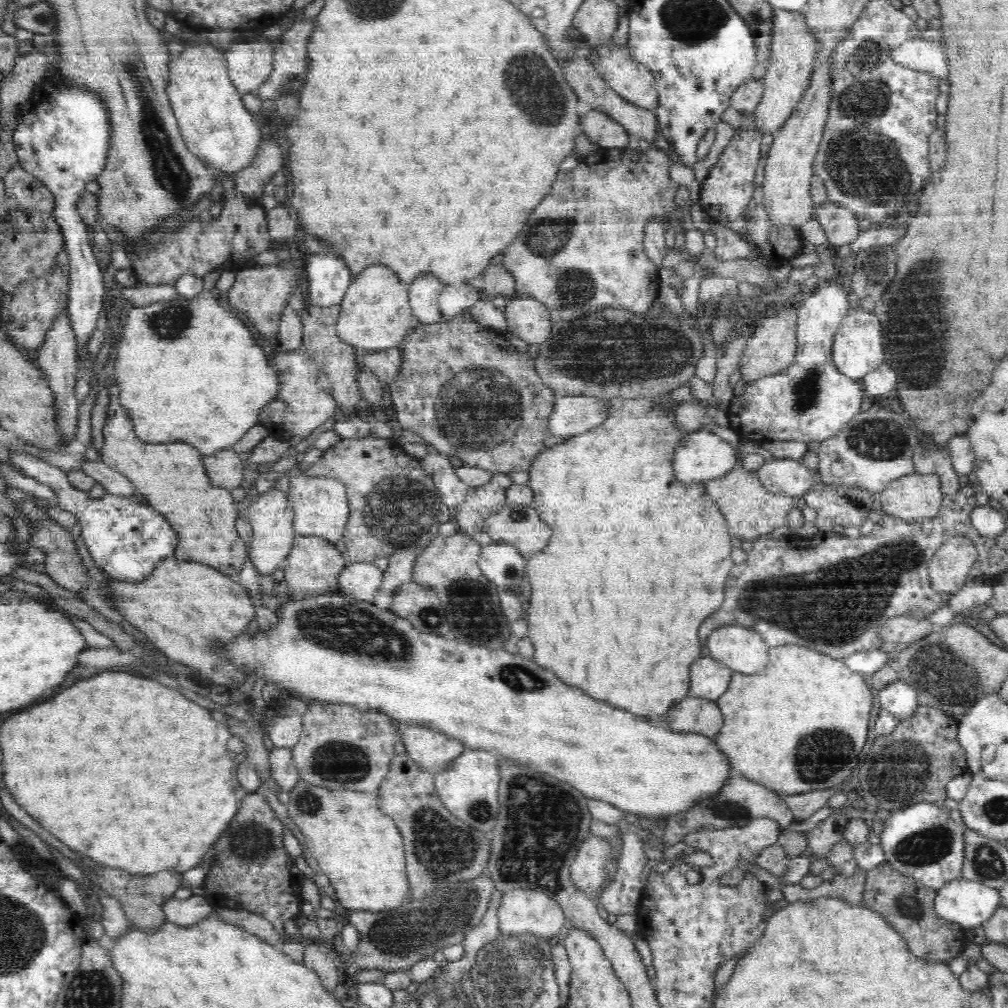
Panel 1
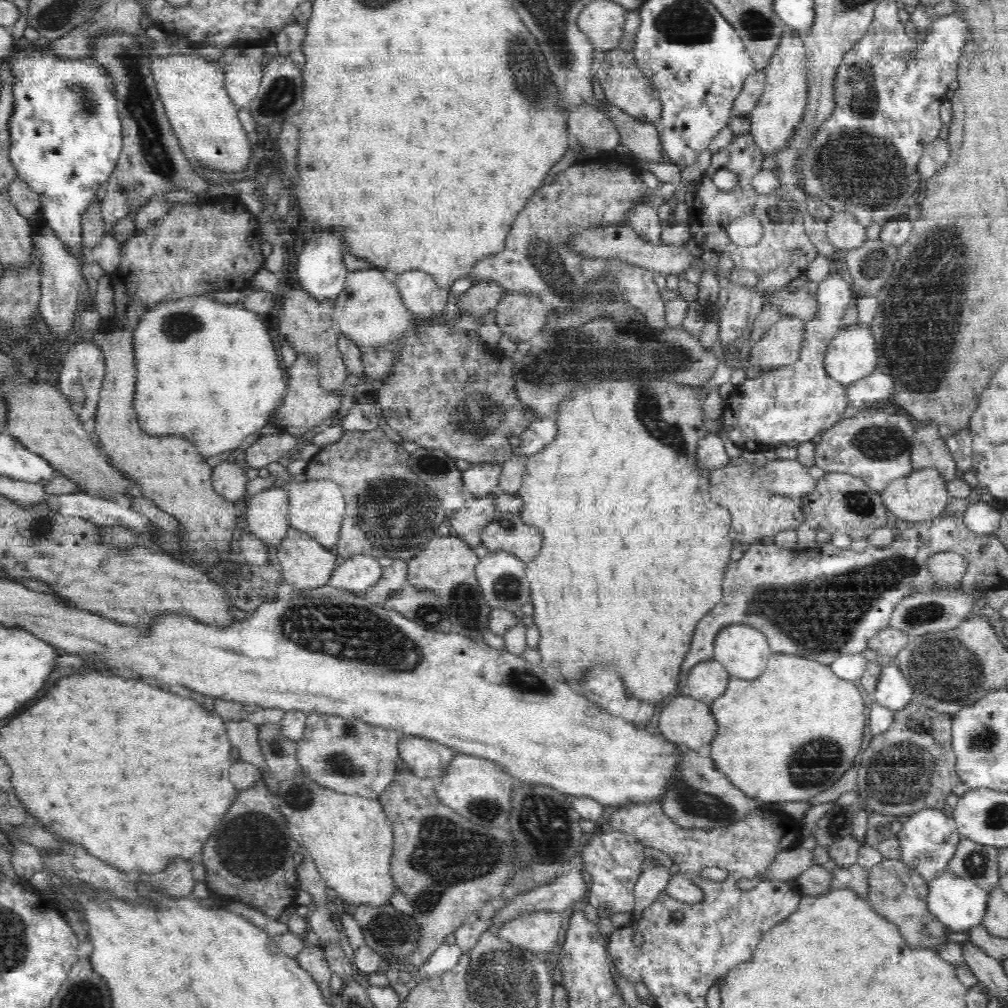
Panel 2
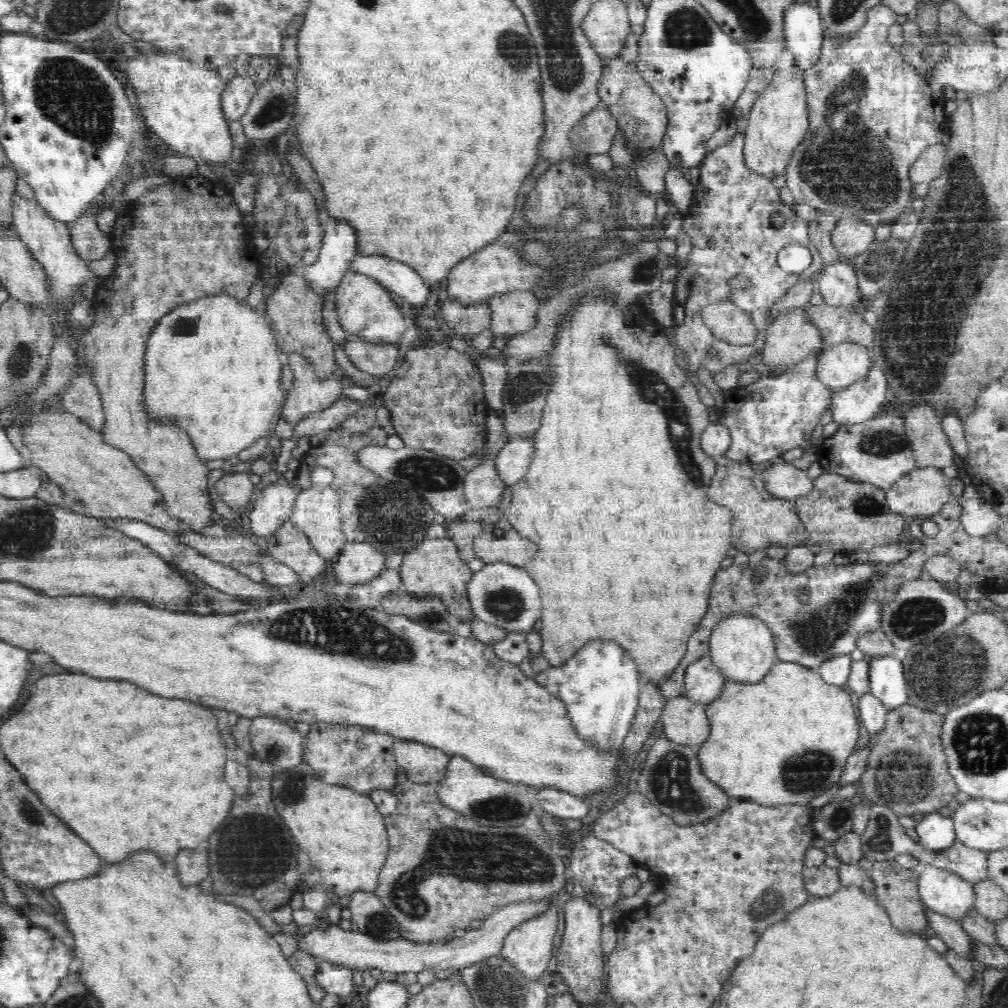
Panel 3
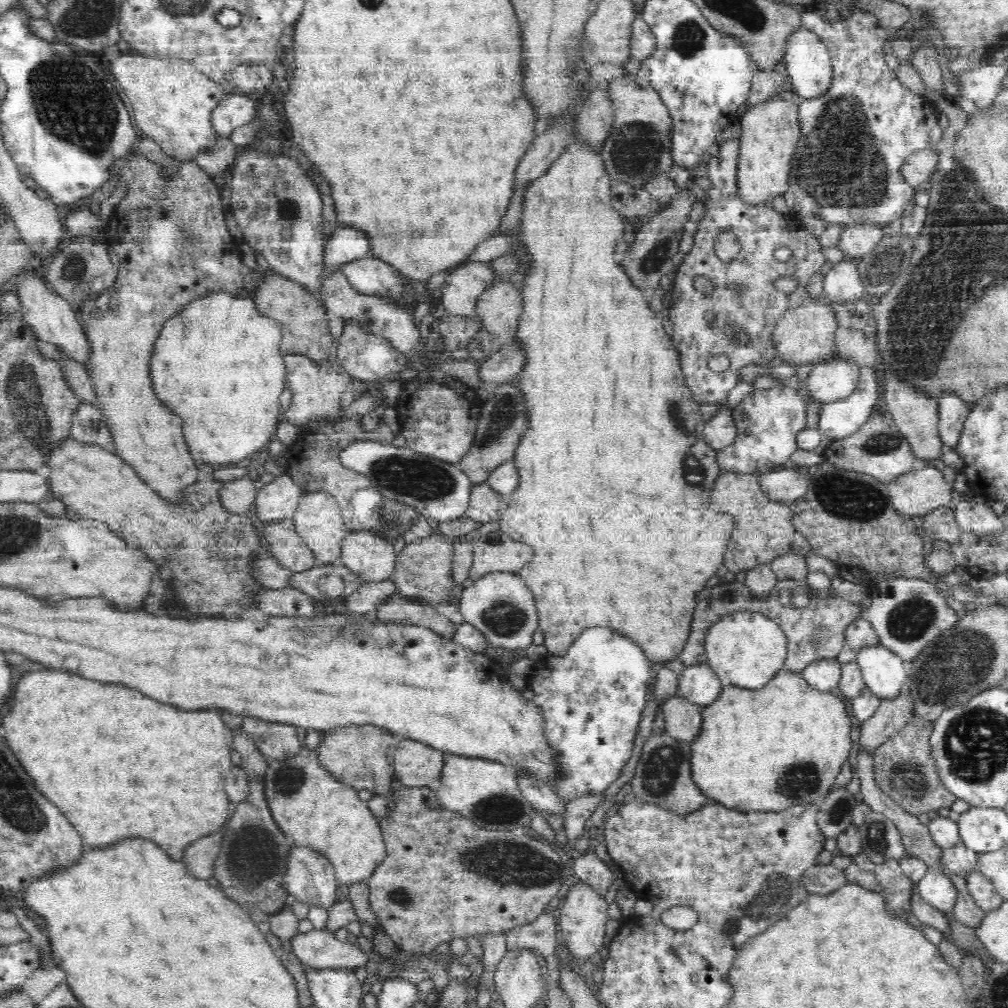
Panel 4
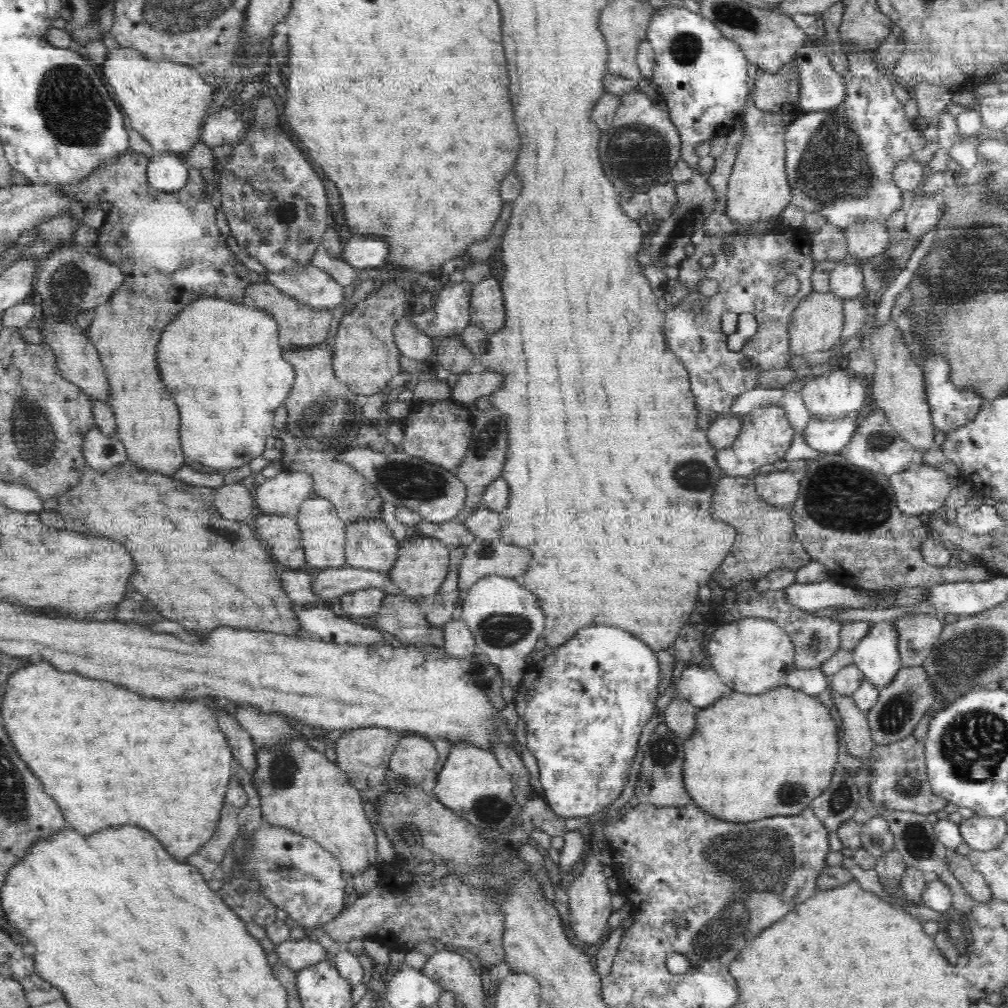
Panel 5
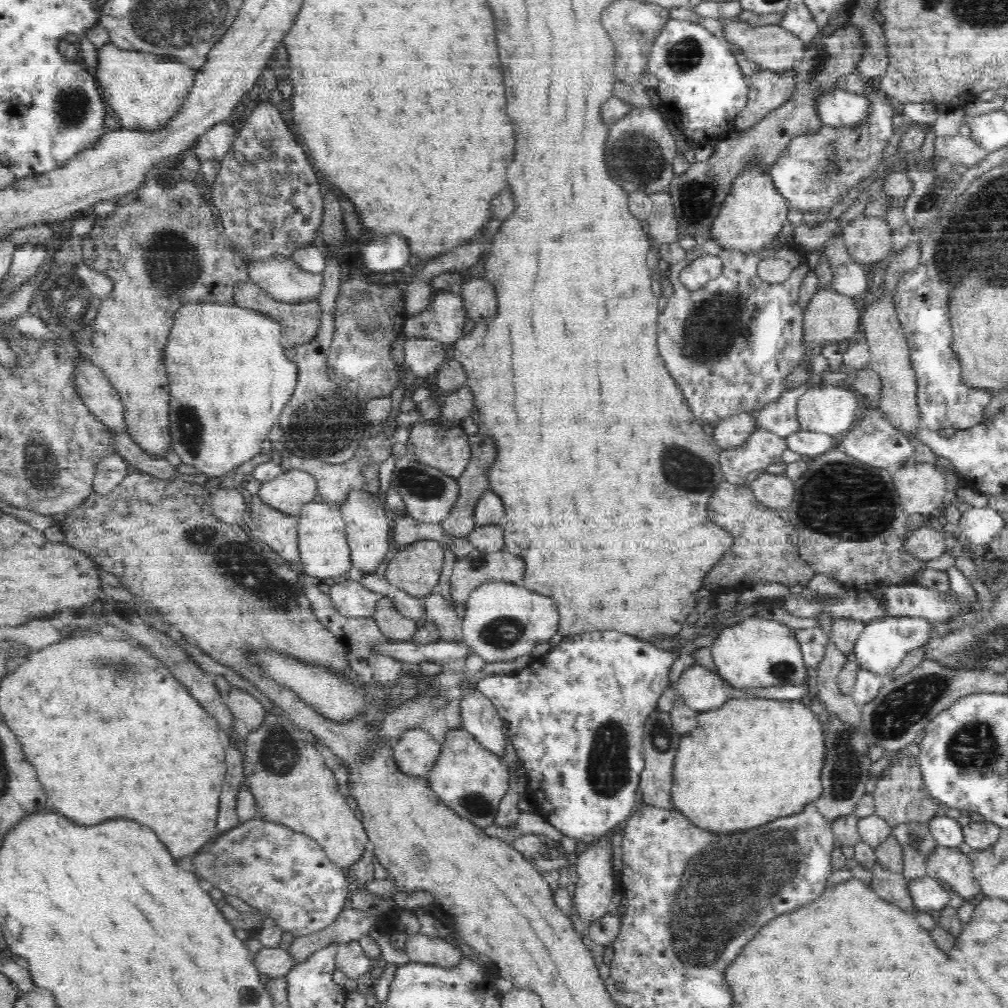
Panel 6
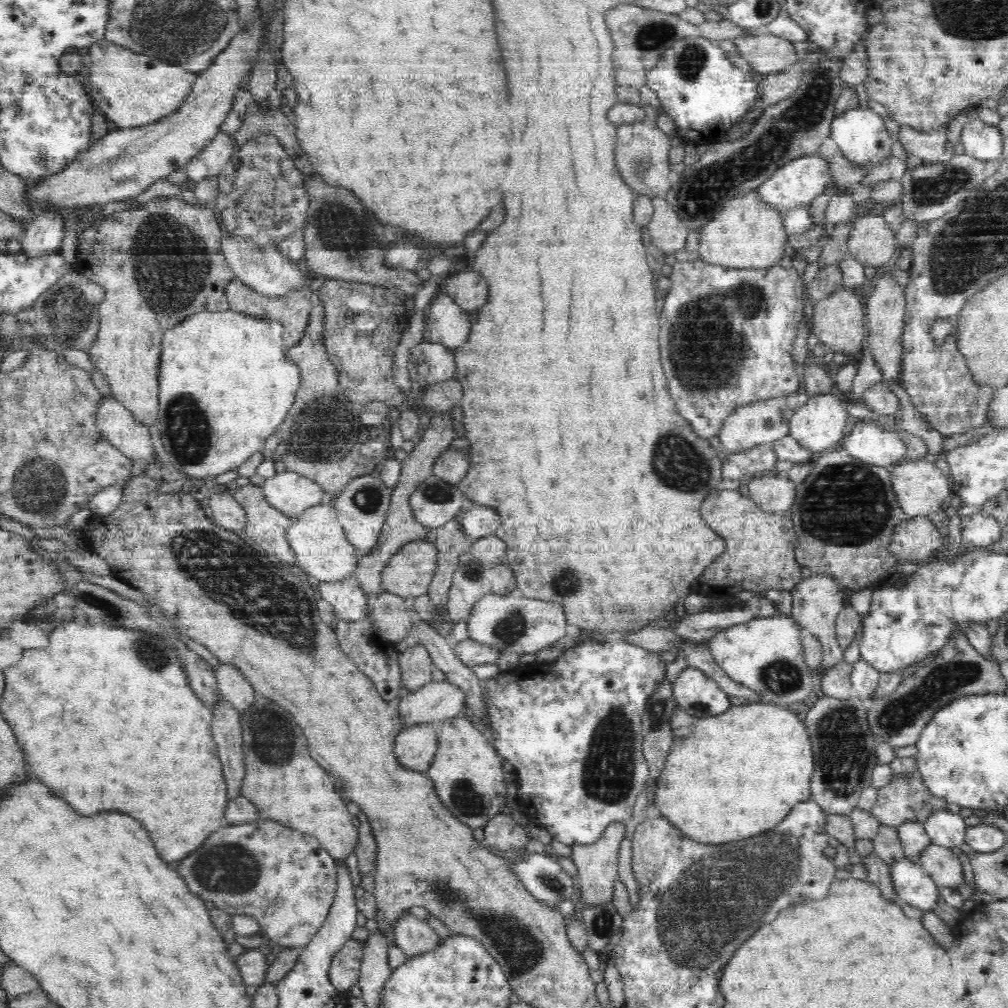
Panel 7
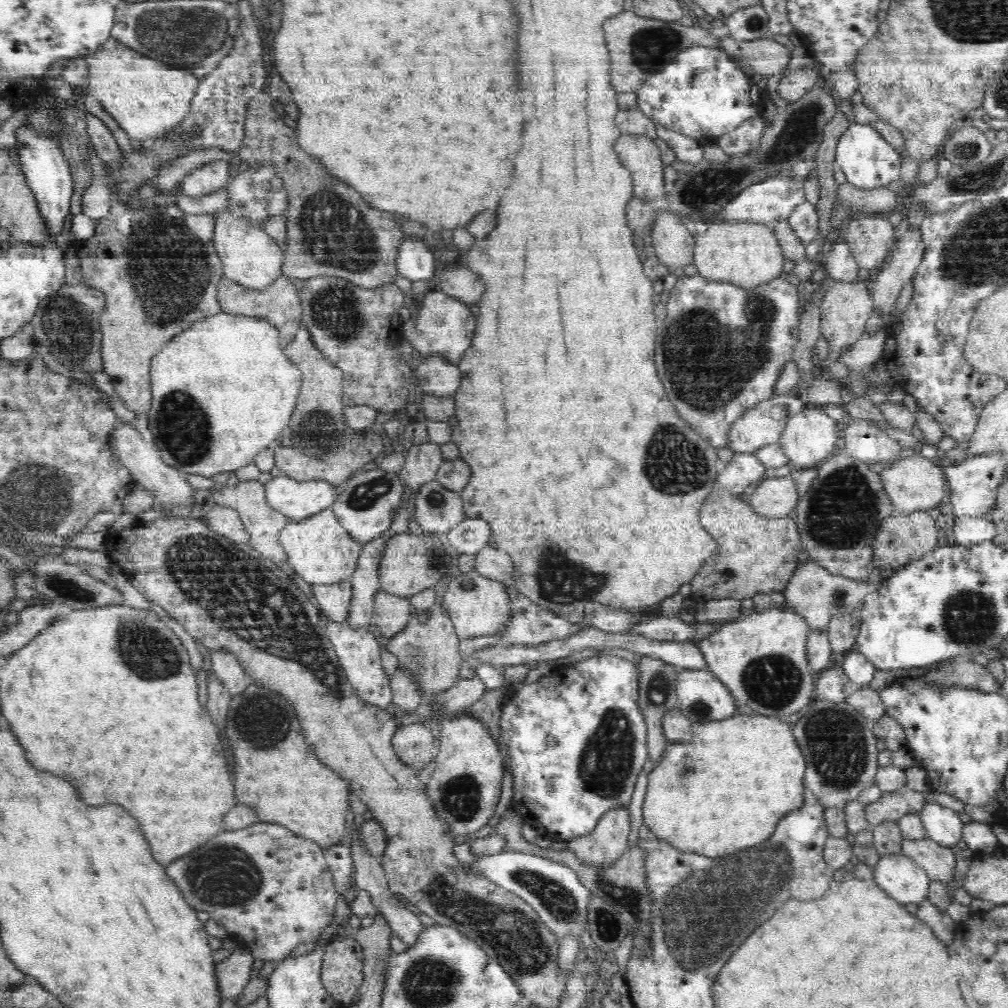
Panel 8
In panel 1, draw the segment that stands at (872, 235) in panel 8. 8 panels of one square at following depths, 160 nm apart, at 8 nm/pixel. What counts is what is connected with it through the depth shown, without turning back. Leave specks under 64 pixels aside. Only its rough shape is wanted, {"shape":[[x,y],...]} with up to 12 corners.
{"shape":[[816,208],[830,247],[844,252],[861,232],[849,208]]}

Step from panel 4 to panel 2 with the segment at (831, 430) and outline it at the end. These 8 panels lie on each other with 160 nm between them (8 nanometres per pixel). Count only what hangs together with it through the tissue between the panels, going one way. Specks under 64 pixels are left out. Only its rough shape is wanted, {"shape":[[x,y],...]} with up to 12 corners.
{"shape":[[876,369],[846,387],[847,403],[866,410],[888,400],[891,376]]}

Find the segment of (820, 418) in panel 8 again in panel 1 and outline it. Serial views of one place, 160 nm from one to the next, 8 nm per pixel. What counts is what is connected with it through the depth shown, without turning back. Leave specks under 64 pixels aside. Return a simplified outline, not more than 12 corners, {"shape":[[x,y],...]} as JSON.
{"shape":[[852,309],[836,332],[833,361],[852,380],[884,363],[882,324]]}

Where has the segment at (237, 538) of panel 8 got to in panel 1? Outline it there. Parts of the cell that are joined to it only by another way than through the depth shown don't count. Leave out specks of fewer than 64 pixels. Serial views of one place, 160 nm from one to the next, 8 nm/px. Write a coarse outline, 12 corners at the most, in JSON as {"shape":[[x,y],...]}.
{"shape":[[231,448],[203,455],[214,488],[240,490],[243,461]]}

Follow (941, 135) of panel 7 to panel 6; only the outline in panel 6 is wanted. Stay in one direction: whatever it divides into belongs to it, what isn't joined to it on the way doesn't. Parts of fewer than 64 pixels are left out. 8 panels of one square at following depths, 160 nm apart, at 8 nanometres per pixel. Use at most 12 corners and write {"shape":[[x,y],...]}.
{"shape":[[937,136],[934,154],[972,167],[989,154],[973,138]]}

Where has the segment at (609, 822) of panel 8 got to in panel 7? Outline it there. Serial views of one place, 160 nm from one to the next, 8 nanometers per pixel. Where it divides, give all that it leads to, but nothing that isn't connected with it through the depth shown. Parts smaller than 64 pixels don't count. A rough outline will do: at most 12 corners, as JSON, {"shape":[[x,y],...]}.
{"shape":[[625,822],[571,846],[583,906],[613,899]]}

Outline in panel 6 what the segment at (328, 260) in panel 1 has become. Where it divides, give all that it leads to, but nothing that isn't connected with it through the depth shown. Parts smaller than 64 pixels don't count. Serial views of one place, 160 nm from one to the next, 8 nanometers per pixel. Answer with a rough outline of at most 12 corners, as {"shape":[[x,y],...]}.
{"shape":[[400,236],[371,238],[362,249],[370,271],[392,273],[413,263]]}

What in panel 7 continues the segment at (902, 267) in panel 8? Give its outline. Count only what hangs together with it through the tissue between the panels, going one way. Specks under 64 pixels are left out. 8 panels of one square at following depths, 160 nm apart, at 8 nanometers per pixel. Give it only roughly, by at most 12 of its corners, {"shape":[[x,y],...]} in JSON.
{"shape":[[885,274],[866,301],[865,347],[900,378],[904,291]]}

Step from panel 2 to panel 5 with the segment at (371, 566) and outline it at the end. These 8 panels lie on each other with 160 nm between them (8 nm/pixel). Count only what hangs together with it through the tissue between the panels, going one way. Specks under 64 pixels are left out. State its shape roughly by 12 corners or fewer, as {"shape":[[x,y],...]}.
{"shape":[[383,520],[345,521],[348,566],[388,574],[401,545]]}

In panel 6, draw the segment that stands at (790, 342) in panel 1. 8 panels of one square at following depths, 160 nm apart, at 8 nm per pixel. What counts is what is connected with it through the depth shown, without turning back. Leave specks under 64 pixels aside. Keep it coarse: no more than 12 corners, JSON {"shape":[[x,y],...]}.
{"shape":[[819,289],[803,314],[806,348],[856,339],[852,297]]}

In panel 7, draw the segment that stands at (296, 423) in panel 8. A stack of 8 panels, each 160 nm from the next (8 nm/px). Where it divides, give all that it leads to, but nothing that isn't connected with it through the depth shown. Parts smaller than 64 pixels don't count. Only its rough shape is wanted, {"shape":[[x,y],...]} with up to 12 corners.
{"shape":[[324,299],[285,349],[301,370],[277,429],[287,452],[334,462],[357,444],[362,407],[344,400],[324,343]]}

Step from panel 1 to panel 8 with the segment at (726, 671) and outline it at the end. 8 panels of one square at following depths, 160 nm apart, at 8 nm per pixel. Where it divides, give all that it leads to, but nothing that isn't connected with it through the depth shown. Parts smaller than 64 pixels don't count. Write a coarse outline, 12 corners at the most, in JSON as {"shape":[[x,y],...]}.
{"shape":[[709,670],[677,673],[677,708],[692,724],[737,714]]}

